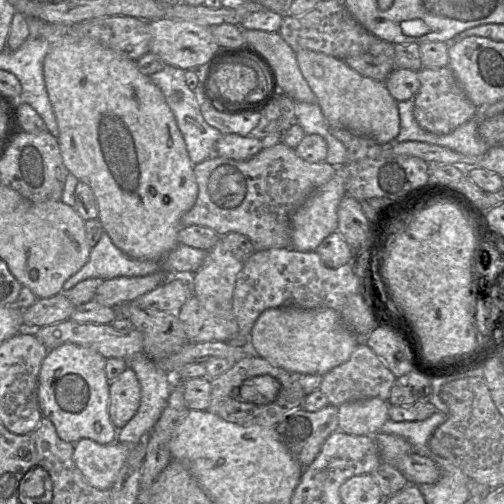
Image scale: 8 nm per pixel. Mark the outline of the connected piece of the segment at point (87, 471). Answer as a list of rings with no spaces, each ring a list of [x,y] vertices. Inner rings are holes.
[[[83,438],[75,443],[73,460],[92,487],[110,490],[125,464],[131,445],[115,441],[108,445]]]

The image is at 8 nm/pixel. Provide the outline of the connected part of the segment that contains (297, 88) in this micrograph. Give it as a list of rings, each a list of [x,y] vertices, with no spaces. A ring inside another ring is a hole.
[[[240,29],[246,43],[262,53],[273,66],[283,94],[294,101],[317,104],[315,94],[300,71],[296,53],[279,32]]]

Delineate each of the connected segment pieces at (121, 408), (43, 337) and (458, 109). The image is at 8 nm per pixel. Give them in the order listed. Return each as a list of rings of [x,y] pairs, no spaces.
[[[128,367],[109,386],[109,417],[121,429],[136,414],[141,401],[141,389],[136,373]]]
[[[68,319],[68,320],[53,324],[53,325],[39,327],[39,328],[36,328],[35,330],[28,329],[25,331],[32,331],[34,336],[43,345],[45,345],[49,350],[55,349],[66,343],[73,343],[76,345],[81,345],[84,347],[91,348],[97,351],[98,353],[100,353],[106,359],[114,357],[114,358],[125,359],[127,361],[131,357],[143,352],[143,335],[141,332],[139,332],[136,329],[133,329],[129,332],[120,332],[114,329],[111,324],[80,323],[80,322],[76,322],[76,321],[72,321]]]
[[[423,67],[417,73],[420,88],[414,96],[413,114],[421,128],[444,135],[476,117],[478,108],[468,99],[449,67],[439,69]]]

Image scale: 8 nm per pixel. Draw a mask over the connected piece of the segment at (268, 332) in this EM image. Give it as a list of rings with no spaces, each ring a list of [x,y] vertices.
[[[276,307],[264,310],[250,336],[250,349],[271,364],[302,375],[325,375],[346,362],[359,344],[356,335],[331,308]]]

